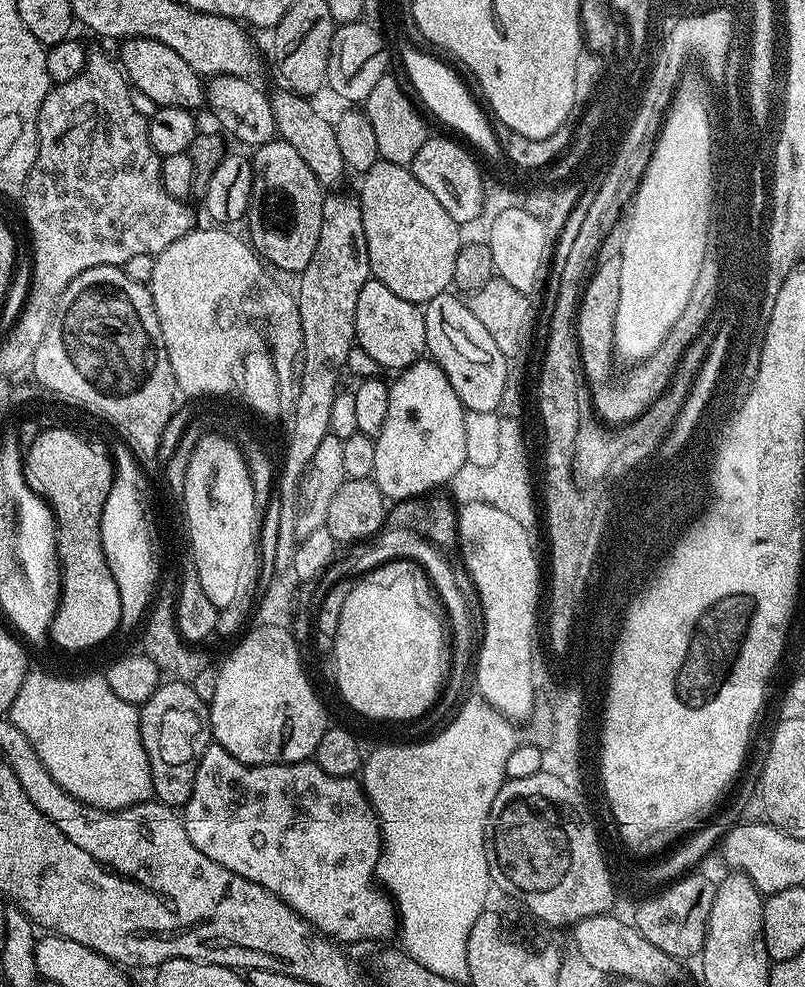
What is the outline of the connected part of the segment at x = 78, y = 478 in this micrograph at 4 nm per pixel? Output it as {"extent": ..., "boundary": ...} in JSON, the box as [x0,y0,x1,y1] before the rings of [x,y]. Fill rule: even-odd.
{"extent":[23,426,122,652],"boundary":[[[63,426],[63,428],[52,428],[49,430],[41,431],[39,438],[26,452],[26,459],[23,461],[24,475],[26,483],[29,488],[32,488],[41,498],[43,498],[50,505],[52,516],[56,520],[56,546],[57,554],[60,559],[60,602],[57,606],[56,614],[52,620],[50,640],[53,640],[60,648],[69,648],[70,651],[76,652],[79,648],[92,648],[95,644],[100,644],[112,631],[117,631],[120,628],[120,611],[122,610],[122,602],[118,594],[118,582],[114,582],[114,574],[110,570],[110,566],[106,562],[106,554],[102,546],[102,530],[100,523],[102,522],[102,510],[106,506],[106,498],[110,494],[111,484],[113,479],[113,461],[107,455],[105,457],[96,448],[91,448],[85,438],[79,431],[72,431],[70,427]]]}

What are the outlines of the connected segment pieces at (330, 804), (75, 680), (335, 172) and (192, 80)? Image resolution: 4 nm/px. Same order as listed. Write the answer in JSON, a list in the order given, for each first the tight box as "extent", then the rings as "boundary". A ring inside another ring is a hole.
[{"extent":[182,742,398,941],"boundary":[[[212,742],[209,743],[206,754],[202,754],[202,758],[198,762],[198,774],[194,778],[194,790],[182,809],[182,819],[190,842],[194,842],[194,846],[198,846],[198,850],[202,850],[202,854],[206,854],[206,858],[218,862],[220,867],[230,870],[250,882],[262,886],[267,892],[274,894],[279,900],[289,904],[316,931],[324,933],[333,941],[380,940],[383,936],[390,935],[391,932],[393,935],[398,924],[397,913],[394,911],[391,899],[374,883],[376,863],[380,860],[382,851],[380,823],[376,820],[376,812],[372,809],[372,803],[368,800],[363,787],[353,777],[331,776],[326,774],[326,770],[322,770],[315,762],[244,764],[241,760],[235,760],[222,745]]]},{"extent":[6,671,153,810],"boundary":[[[29,671],[6,716],[26,734],[52,777],[82,803],[115,810],[129,804],[143,804],[153,795],[150,762],[140,733],[140,709],[118,698],[103,675],[51,676],[48,672]]]},{"extent":[272,90,346,190],"boundary":[[[291,90],[284,92],[272,92],[272,110],[274,112],[274,122],[276,123],[276,133],[279,139],[290,142],[294,150],[314,170],[321,188],[332,190],[335,184],[340,184],[344,180],[346,165],[342,158],[342,150],[338,150],[338,138],[336,137],[336,125],[331,119],[327,120],[318,109],[312,105],[311,99],[305,98]]]},{"extent":[118,36,205,110],"boundary":[[[141,36],[125,39],[123,44],[124,49],[118,55],[118,60],[132,88],[142,90],[142,94],[148,95],[161,108],[197,110],[196,108],[205,107],[205,81],[190,66],[190,62],[185,62],[179,54],[174,54],[170,46]]]}]

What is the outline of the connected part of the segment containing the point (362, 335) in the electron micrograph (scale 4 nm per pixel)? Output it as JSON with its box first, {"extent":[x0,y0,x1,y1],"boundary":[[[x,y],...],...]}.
{"extent":[356,278,426,369],"boundary":[[[369,278],[362,286],[362,294],[358,294],[358,314],[356,315],[356,344],[381,369],[409,368],[425,355],[426,326],[421,305],[406,302],[406,298],[398,298],[390,286],[382,281]]]}

